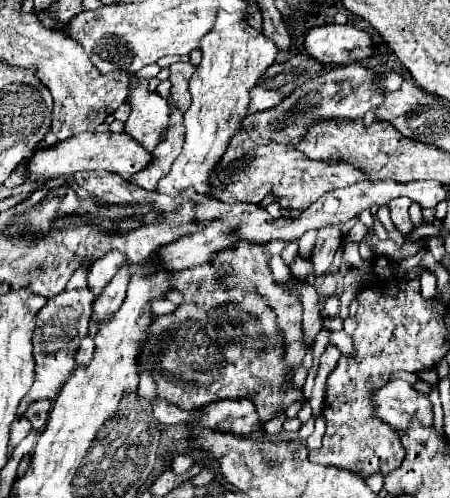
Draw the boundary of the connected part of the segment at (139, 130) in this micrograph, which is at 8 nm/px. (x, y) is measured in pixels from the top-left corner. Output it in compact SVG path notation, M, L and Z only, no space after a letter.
M130 75L130 107L132 113L126 121L126 133L146 149L154 149L168 129L170 109L164 97L148 91L148 81Z

